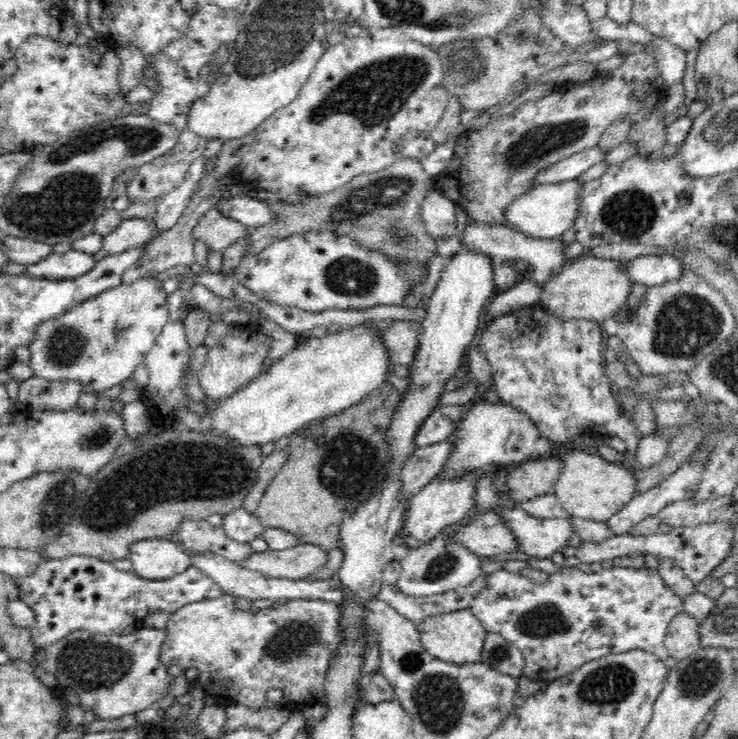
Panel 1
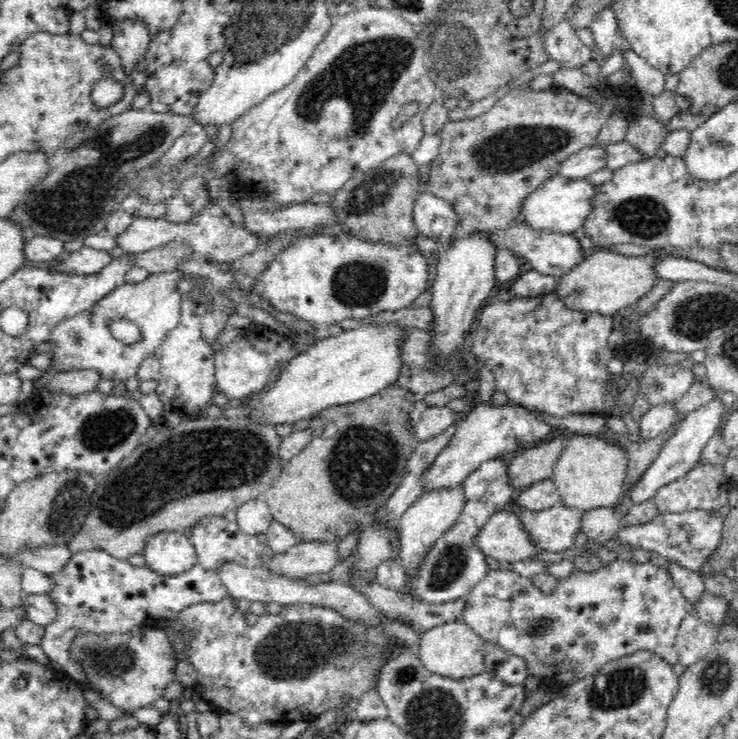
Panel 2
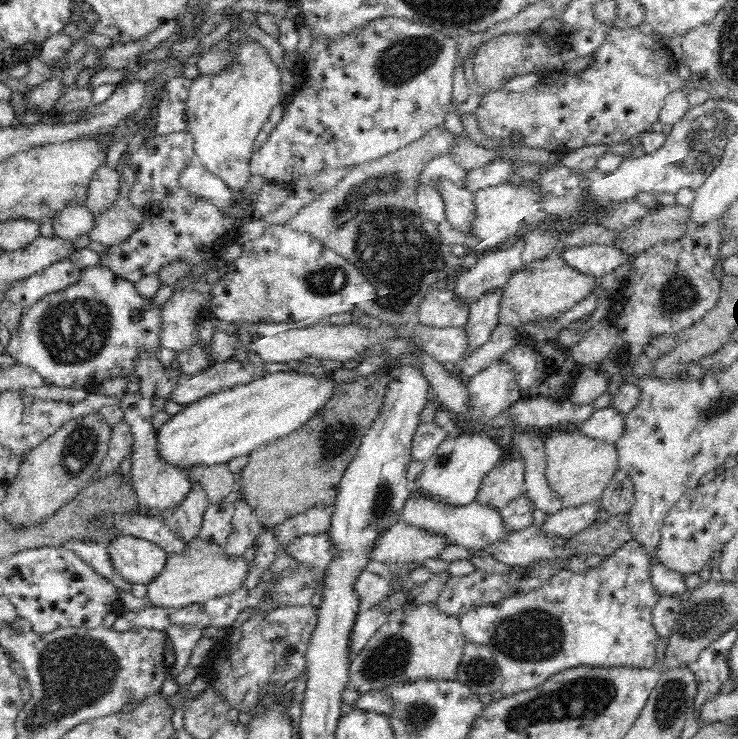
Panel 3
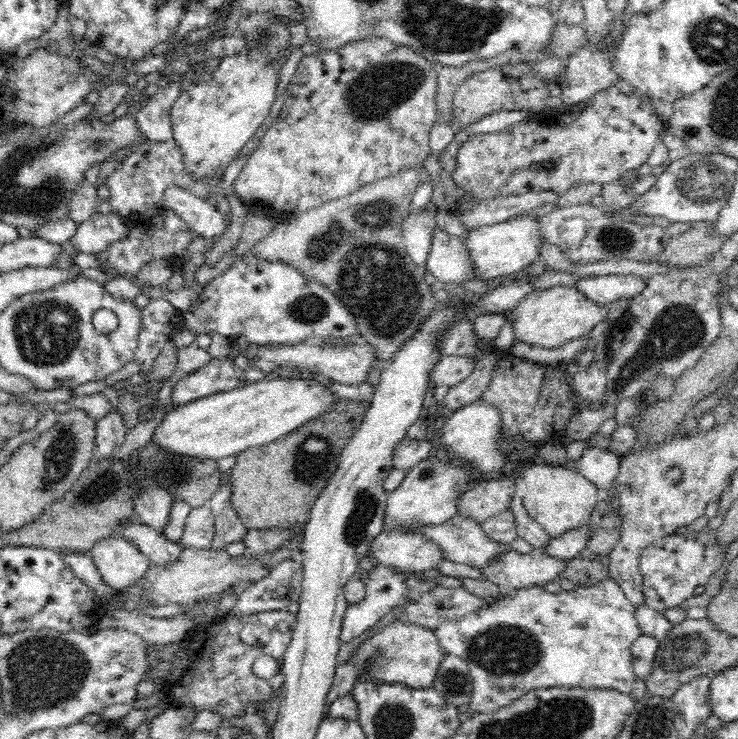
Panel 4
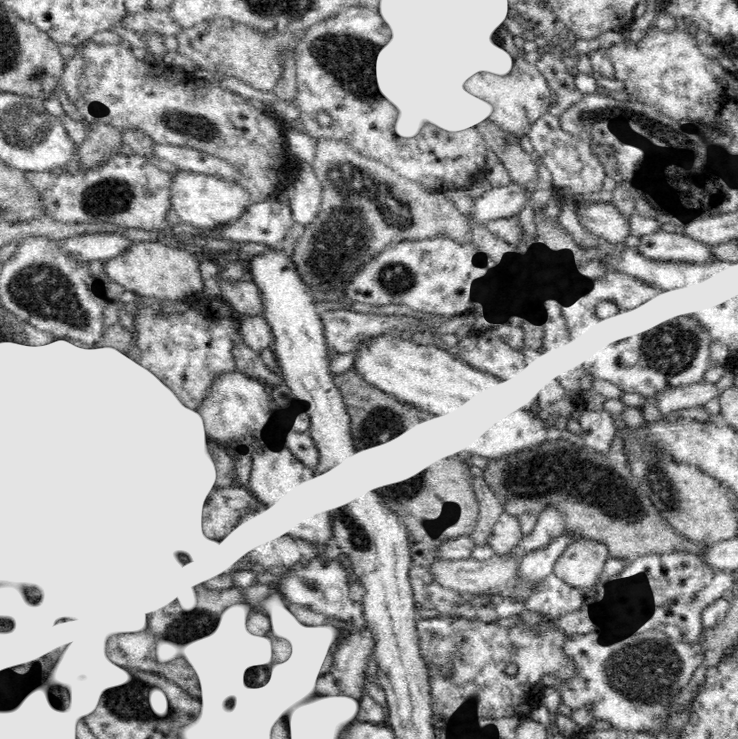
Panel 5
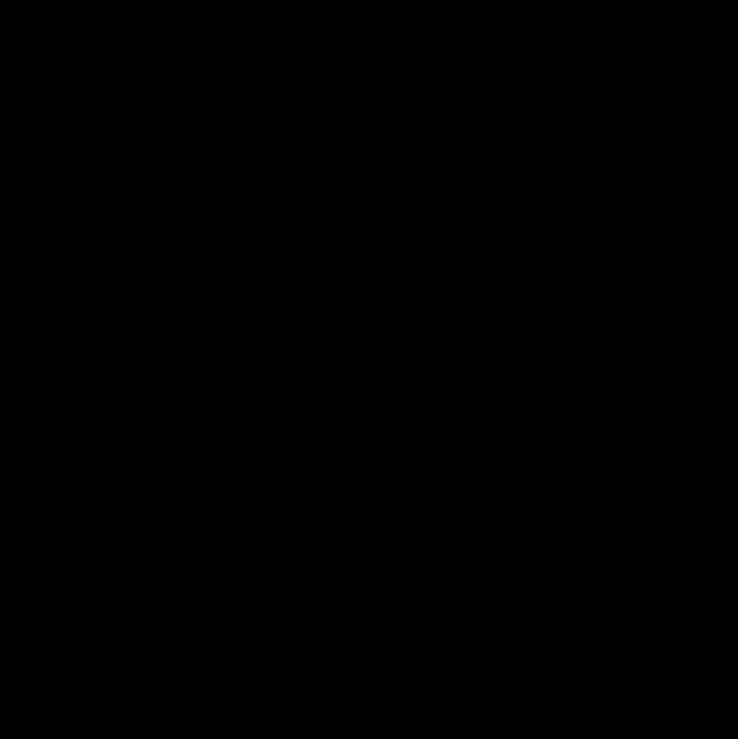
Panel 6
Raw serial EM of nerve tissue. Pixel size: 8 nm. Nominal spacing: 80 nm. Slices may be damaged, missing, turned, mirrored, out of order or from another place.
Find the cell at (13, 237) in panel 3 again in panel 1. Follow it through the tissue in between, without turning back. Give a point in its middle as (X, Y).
(22, 252)

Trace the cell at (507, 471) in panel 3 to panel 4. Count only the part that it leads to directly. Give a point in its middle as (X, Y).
(488, 498)

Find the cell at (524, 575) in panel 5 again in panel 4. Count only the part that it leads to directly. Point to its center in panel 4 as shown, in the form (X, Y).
(159, 551)

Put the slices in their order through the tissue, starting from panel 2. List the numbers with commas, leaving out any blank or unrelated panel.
2, 1, 5, 4, 3

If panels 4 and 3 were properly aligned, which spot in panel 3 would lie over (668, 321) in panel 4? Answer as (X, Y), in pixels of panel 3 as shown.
(670, 293)

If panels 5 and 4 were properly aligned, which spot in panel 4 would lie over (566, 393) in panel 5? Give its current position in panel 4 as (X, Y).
(151, 389)

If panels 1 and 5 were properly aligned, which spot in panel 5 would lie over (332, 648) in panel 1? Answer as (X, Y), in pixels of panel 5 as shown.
(418, 669)

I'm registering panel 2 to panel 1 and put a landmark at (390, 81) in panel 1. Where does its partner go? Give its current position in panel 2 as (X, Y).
(382, 63)

